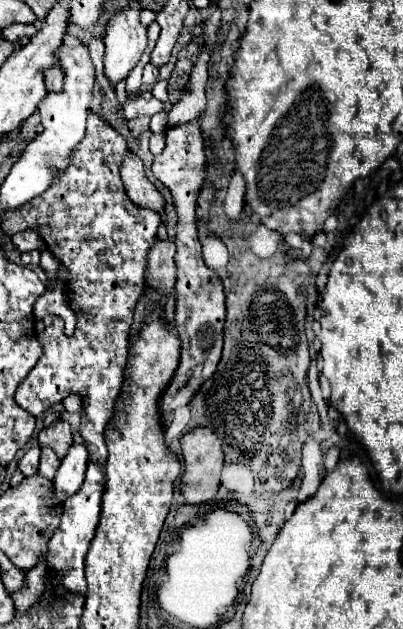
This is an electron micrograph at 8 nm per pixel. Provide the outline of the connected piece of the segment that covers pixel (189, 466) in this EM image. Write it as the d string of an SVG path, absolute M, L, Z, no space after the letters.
M194 428L192 432L182 436L180 444L184 456L184 474L178 488L184 496L184 504L192 506L192 504L212 502L220 488L220 472L224 466L224 452L218 436L214 432L208 432L208 428Z

